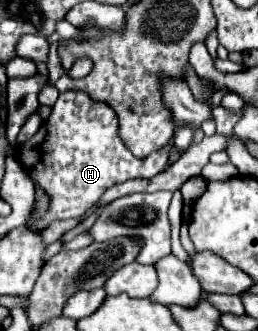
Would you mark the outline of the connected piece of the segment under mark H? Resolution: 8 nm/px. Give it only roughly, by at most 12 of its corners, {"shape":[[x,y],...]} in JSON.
{"shape":[[63,91],[17,149],[53,219],[83,215],[113,185],[167,167],[173,139],[137,159],[119,119]]}

